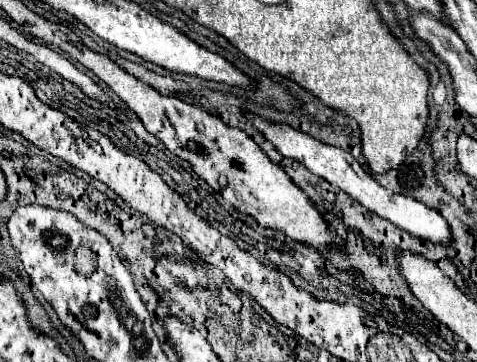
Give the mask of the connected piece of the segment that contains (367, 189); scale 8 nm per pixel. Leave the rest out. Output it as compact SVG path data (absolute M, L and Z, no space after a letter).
M246 113L246 117L252 121L252 125L256 129L262 131L264 137L268 137L268 141L284 155L284 157L292 157L296 161L300 161L302 165L306 165L314 175L326 179L328 183L340 187L342 191L346 191L352 199L356 199L358 203L362 203L366 209L370 209L372 213L376 213L378 217L382 219L388 219L390 223L394 223L396 227L408 231L410 235L414 237L420 237L424 241L430 241L434 245L450 245L452 243L452 231L450 231L450 225L448 221L436 213L436 209L412 199L412 197L406 197L406 195L400 195L400 193L394 193L386 187L382 187L374 177L370 177L370 173L366 173L366 169L356 161L356 157L352 157L348 151L344 149L338 149L338 147L330 147L330 145L324 145L316 139L312 139L310 135L304 135L288 125L270 125L266 121L260 121L256 117L252 117L250 113Z

